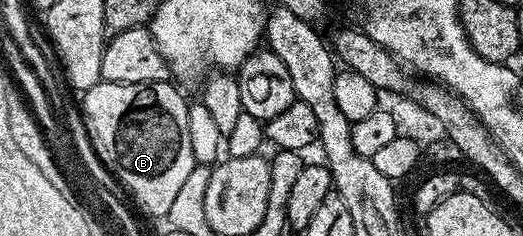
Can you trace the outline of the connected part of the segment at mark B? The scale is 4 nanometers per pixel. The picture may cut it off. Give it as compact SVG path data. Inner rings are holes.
M100 81L81 95L80 109L85 121L91 146L103 165L134 197L134 202L146 214L165 219L176 196L187 189L190 177L196 170L192 145L188 134L188 99L173 86L173 81L145 82L144 84L116 84Z

